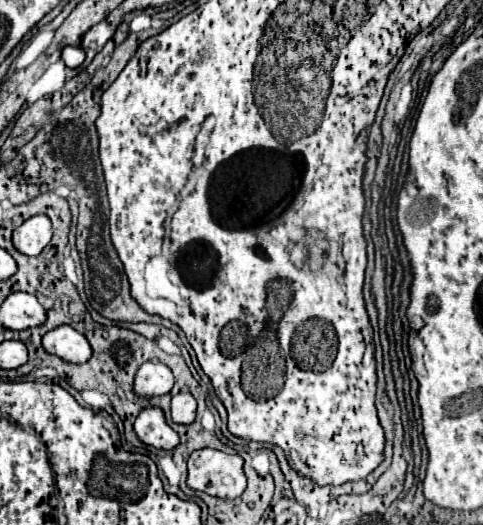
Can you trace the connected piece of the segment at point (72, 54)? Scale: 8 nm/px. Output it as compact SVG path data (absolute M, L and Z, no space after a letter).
M66 46L62 50L62 60L68 68L80 68L84 64L84 50L74 48L74 46Z

